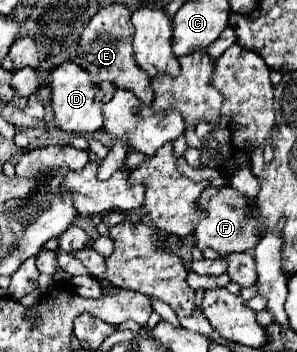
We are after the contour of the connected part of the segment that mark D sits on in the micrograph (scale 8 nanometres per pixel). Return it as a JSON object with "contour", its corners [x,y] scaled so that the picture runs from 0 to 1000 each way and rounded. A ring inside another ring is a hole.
{"contour":[[[219,173],[172,207],[172,293],[185,315],[185,349],[212,372],[246,372],[246,378],[306,378],[347,361],[347,298],[374,287],[387,264],[387,241],[374,236],[333,236],[320,241],[300,224],[300,207],[273,196],[273,185],[246,173]]]}

